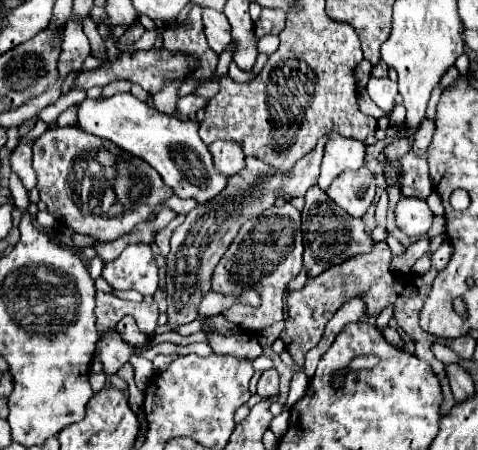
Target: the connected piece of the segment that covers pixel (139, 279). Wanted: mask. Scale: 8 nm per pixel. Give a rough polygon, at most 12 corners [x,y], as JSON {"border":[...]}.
{"border":[[130,244],[102,278],[114,290],[152,296],[158,268],[150,246]]}

